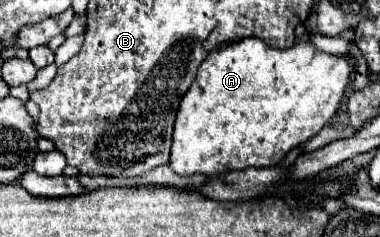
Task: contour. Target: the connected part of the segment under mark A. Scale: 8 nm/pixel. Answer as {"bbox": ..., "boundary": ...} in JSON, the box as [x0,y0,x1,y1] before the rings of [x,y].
{"bbox":[169,38,351,176],"boundary":[[[243,38],[221,44],[211,50],[209,58],[199,66],[197,78],[179,104],[169,166],[181,176],[215,176],[251,166],[275,166],[289,150],[305,144],[333,118],[349,84],[349,76],[351,64],[345,58],[319,52],[311,42],[297,42],[285,50],[273,50],[271,46],[265,46],[261,38]]]}

